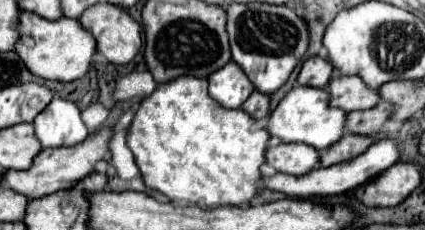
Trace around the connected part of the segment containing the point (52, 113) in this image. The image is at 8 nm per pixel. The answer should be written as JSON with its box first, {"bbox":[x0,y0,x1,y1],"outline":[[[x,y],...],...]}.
{"bbox":[33,95,89,147],"outline":[[[55,95],[47,109],[35,117],[33,125],[43,147],[77,145],[89,135],[85,123],[81,121],[79,107],[73,101],[61,99],[59,95]]]}

